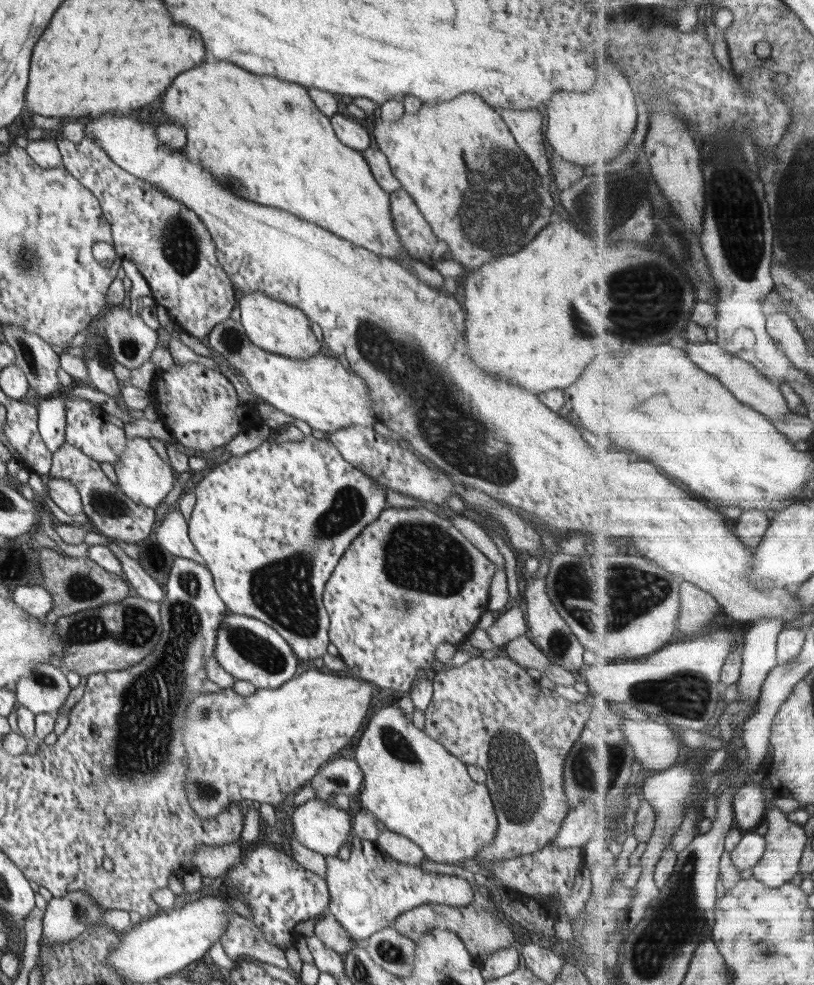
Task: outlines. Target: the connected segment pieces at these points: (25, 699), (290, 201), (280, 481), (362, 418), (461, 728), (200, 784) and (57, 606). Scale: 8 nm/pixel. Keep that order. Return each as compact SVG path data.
M39 664L35 673L18 681L15 688L17 701L35 715L44 712L59 714L59 708L66 702L71 691L65 669L59 669L51 664Z
M206 54L206 61L202 63L200 66L195 66L194 68L191 68L188 70L188 72L184 72L184 74L180 74L178 78L174 78L174 82L172 82L172 86L166 90L166 94L164 94L164 98L162 98L162 108L164 108L163 112L166 112L166 116L171 116L171 121L176 124L180 124L180 126L183 126L186 129L187 134L187 143L186 146L182 149L187 154L187 160L192 163L198 163L201 164L201 167L207 168L211 175L214 176L214 178L222 185L224 188L227 188L234 196L240 196L242 199L251 200L252 202L267 206L267 207L274 207L279 208L283 211L288 211L294 214L294 216L297 216L298 218L301 218L302 220L307 220L308 222L317 224L318 226L321 226L322 228L325 228L326 230L329 230L330 232L333 232L336 236L339 236L340 238L343 238L344 240L348 240L351 243L355 243L358 247L365 248L366 250L370 250L372 252L375 252L376 254L386 256L391 259L397 259L397 258L407 258L408 260L411 260L416 266L420 263L420 261L416 259L412 259L410 256L410 253L407 251L407 248L403 246L402 241L399 239L398 233L396 232L393 218L390 212L390 193L386 193L382 188L380 188L380 185L378 182L376 182L376 179L374 178L374 175L372 174L370 165L367 164L366 159L364 158L364 155L357 150L354 150L353 148L350 148L349 146L346 146L345 144L342 144L340 142L340 139L337 137L337 134L335 133L335 130L333 129L333 126L331 125L331 120L327 116L324 116L322 112L320 112L320 109L315 105L315 102L310 98L309 92L307 91L307 88L304 88L303 86L300 86L299 84L296 84L294 82L286 82L285 80L282 80L281 78L278 78L277 76L258 76L257 74L254 74L252 72L248 72L245 68L240 68L236 64L231 64L228 61L224 60L218 60L218 62L214 62L214 60L207 60Z
M274 436L265 441L256 450L251 450L242 457L221 458L215 468L204 476L193 489L196 496L190 522L188 523L188 536L200 556L205 560L208 570L212 573L214 586L218 596L224 601L229 612L251 616L271 626L285 638L294 654L302 660L322 658L326 648L330 646L329 637L329 614L323 603L323 592L326 581L332 576L338 561L346 552L350 544L367 528L370 523L376 520L380 513L386 509L386 489L377 483L377 480L370 479L366 473L356 469L353 465L346 463L340 455L339 450L328 439L318 440L314 436L304 436L300 442L282 442L276 444Z
M230 317L217 324L212 332L209 332L207 346L214 354L222 356L224 360L226 359L225 365L232 364L240 370L260 402L272 404L284 414L306 422L311 429L322 431L328 436L338 431L338 429L350 426L374 427L374 424L380 422L380 419L374 414L374 408L369 406L370 397L368 397L366 381L360 378L360 375L356 375L351 368L344 368L336 356L331 356L325 351L318 353L316 356L311 356L308 360L294 359L280 356L278 353L266 352L258 348L246 336L240 322L234 321Z
M501 654L494 659L479 655L461 666L437 668L431 678L433 697L425 710L424 732L465 765L483 768L499 822L492 844L483 846L472 859L483 866L490 861L516 858L548 847L571 809L563 783L566 757L587 722L593 721L593 711L598 705L583 695L576 703L576 718L570 718L568 700L542 688L526 669Z
M322 669L308 670L299 676L294 676L278 688L258 688L252 696L242 696L236 694L233 689L224 688L220 693L204 694L204 696L198 696L194 702L186 703L186 712L182 712L182 732L180 734L182 734L184 746L186 746L187 771L183 779L191 809L199 817L209 819L220 815L230 804L239 804L244 800L253 800L256 805L266 802L266 804L274 806L289 800L301 789L306 780L311 780L320 768L320 764L326 763L330 756L340 752L354 738L354 734L360 730L360 726L370 710L374 690L376 687L372 683L360 681L360 679L347 674L333 673Z
M42 547L38 562L44 574L44 588L52 595L53 608L63 616L96 608L111 602L120 602L130 594L130 585L122 580L121 575L109 573L88 557L70 557Z

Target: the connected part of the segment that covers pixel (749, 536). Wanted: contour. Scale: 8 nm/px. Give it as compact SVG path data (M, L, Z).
M744 510L737 524L738 535L750 549L755 550L764 542L772 523L765 510Z

